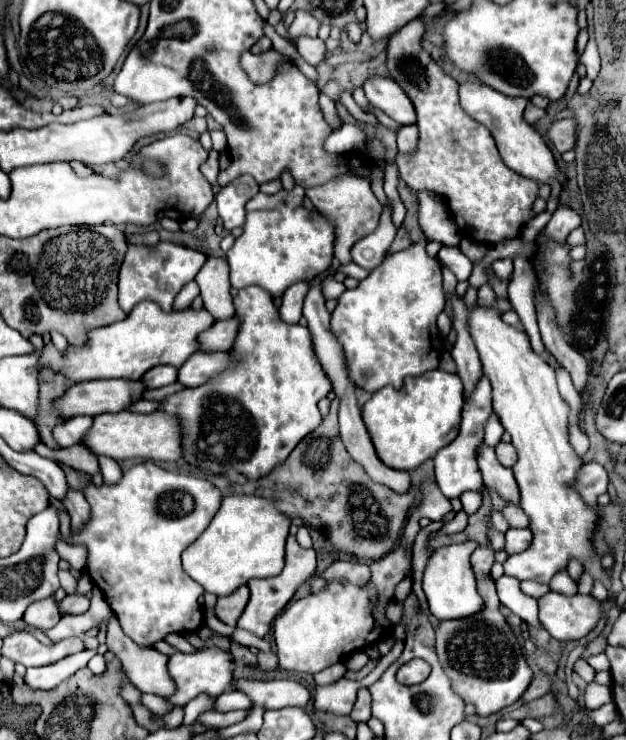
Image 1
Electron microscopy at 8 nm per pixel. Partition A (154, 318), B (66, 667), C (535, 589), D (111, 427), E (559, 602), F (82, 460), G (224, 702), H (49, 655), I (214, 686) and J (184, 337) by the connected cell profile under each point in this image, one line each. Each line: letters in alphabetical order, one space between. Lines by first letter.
A J
B
C
D
E
F
G
H
I

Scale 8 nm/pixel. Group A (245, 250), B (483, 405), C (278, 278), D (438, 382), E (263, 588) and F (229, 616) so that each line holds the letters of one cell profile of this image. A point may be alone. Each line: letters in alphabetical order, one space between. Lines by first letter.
A C
B
D
E
F

